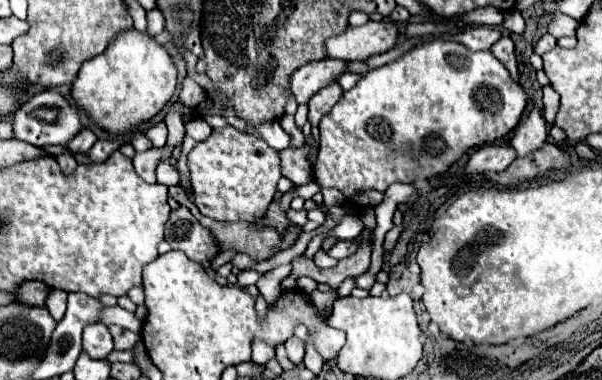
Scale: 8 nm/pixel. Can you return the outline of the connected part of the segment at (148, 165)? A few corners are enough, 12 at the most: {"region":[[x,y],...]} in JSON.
{"region":[[151,148],[133,158],[135,172],[155,184],[155,166],[169,148]]}

